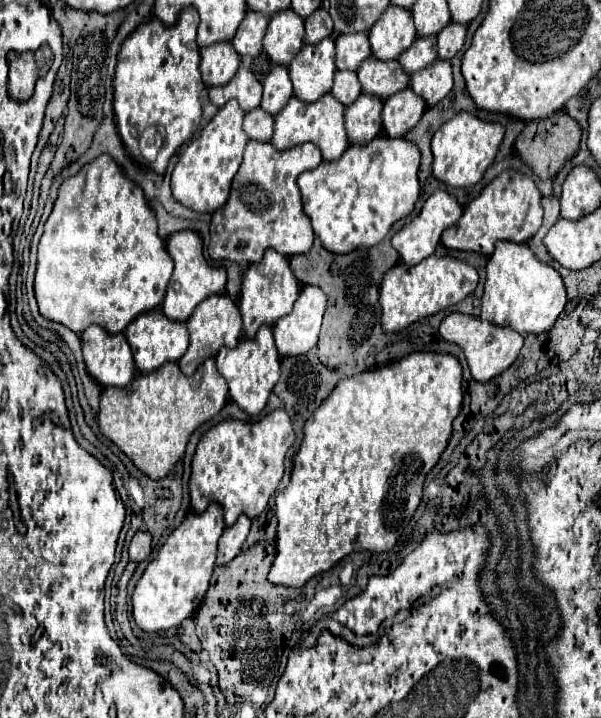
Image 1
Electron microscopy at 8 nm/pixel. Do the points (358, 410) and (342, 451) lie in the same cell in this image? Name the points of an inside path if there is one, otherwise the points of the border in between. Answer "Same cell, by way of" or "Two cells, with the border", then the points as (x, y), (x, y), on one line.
Same cell, by way of (365, 423), (347, 446)

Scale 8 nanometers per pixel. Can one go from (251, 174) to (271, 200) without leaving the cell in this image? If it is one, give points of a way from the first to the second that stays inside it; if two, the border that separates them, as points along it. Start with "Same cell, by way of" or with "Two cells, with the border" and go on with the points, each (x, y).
Same cell, by way of (266, 181)

